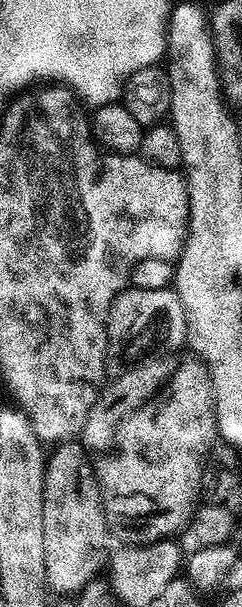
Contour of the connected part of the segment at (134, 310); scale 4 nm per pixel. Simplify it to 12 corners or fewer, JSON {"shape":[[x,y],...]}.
{"shape":[[126,287],[109,307],[110,377],[187,344],[172,288]]}

